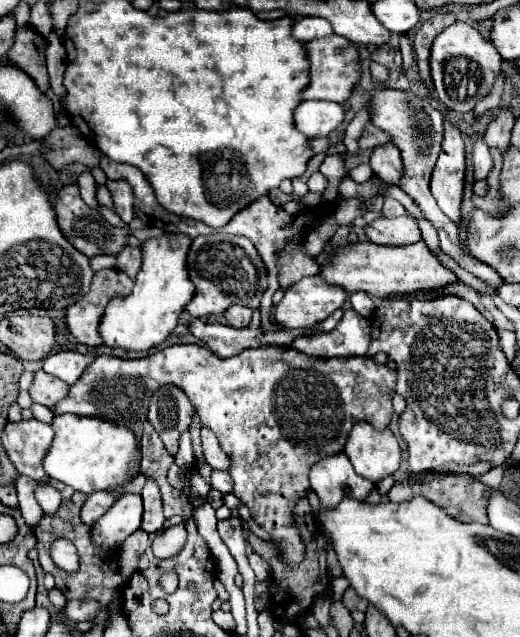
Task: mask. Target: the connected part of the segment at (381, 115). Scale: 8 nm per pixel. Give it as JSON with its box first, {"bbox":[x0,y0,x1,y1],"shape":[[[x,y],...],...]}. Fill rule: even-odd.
{"bbox":[369,89,501,289],"shape":[[[377,89],[369,101],[369,107],[371,107],[371,123],[385,129],[393,137],[393,143],[399,147],[401,157],[403,157],[403,167],[405,167],[405,177],[403,177],[401,189],[407,191],[407,195],[411,195],[415,199],[415,203],[419,205],[423,215],[435,225],[435,229],[439,231],[441,249],[449,257],[453,257],[465,271],[473,273],[475,277],[479,277],[481,281],[489,283],[493,289],[497,289],[497,285],[501,283],[501,275],[497,271],[489,269],[489,265],[475,261],[475,257],[469,257],[469,253],[465,253],[461,249],[459,227],[449,217],[445,217],[445,213],[437,207],[437,201],[431,197],[431,191],[429,191],[431,171],[433,171],[439,151],[441,151],[445,117],[437,109],[433,109],[427,99],[419,99],[413,93],[395,91],[395,89]]]}

